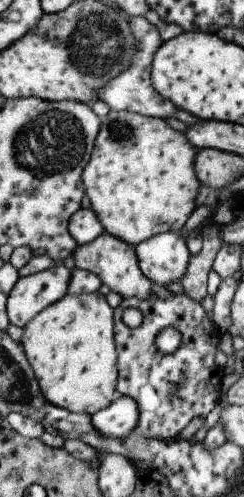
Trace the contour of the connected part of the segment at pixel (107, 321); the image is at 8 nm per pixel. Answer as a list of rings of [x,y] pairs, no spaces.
[[[66,293],[23,326],[20,340],[42,396],[71,413],[92,416],[116,397],[116,353],[113,308],[98,293]]]

